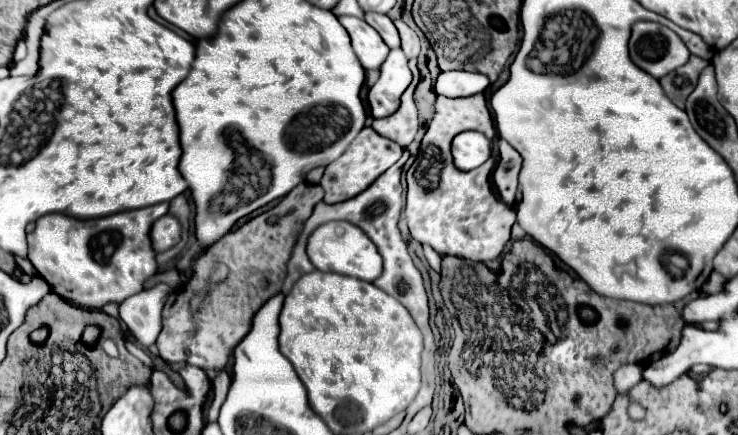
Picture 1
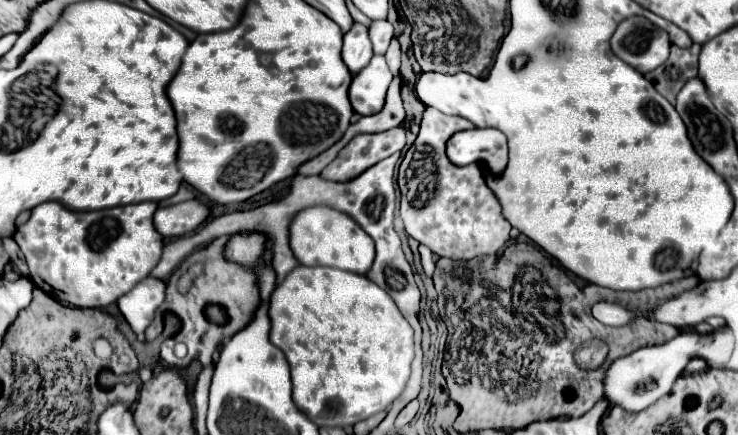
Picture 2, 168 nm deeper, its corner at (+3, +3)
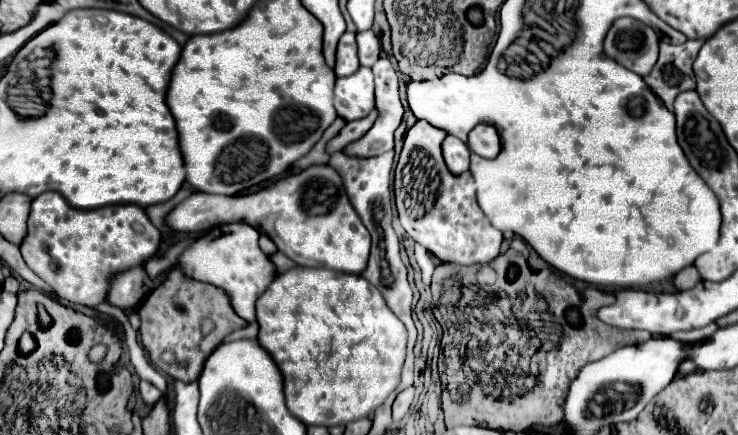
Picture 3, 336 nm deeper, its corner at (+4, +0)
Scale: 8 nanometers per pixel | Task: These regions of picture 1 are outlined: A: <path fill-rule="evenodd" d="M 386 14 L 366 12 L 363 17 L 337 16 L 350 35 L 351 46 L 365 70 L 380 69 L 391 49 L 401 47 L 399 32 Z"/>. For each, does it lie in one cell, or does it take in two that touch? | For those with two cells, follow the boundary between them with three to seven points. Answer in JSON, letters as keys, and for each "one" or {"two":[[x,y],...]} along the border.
{"A":{"two":[[363,17],[377,33],[391,48]]}}

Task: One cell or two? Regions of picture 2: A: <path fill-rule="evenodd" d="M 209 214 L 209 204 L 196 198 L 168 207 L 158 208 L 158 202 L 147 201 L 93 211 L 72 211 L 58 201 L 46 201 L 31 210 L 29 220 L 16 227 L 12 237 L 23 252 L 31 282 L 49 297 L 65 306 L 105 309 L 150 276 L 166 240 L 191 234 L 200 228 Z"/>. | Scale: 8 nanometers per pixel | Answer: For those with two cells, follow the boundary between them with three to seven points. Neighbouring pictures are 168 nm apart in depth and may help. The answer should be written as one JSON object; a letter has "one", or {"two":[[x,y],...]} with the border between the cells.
{"A":{"two":[[158,208],[153,214],[153,224],[154,228],[165,240]]}}

